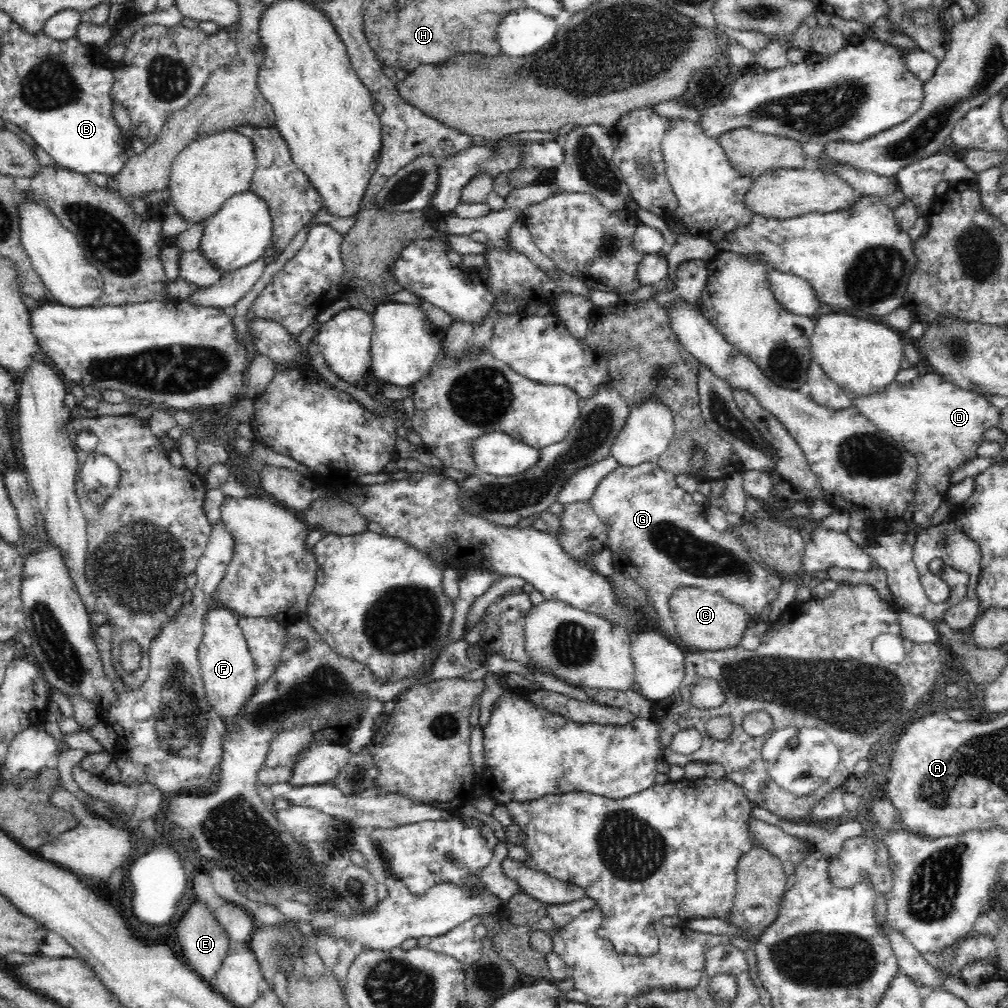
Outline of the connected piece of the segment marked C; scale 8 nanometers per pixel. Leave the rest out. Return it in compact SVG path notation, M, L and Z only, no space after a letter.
M698 587L676 589L669 598L671 620L680 640L686 646L696 646L698 651L726 650L738 646L748 628L749 615L722 595Z

